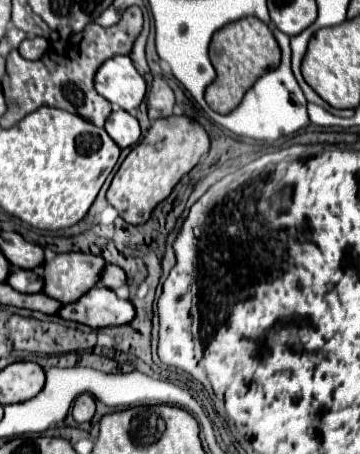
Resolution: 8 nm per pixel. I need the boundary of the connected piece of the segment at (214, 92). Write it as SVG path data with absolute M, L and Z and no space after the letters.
M244 17L214 33L210 43L210 61L216 69L216 79L206 87L204 99L212 111L224 115L238 107L244 93L254 85L260 75L278 67L280 47L266 23L256 17Z

